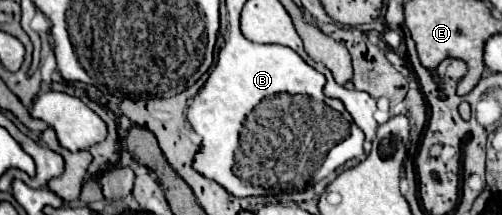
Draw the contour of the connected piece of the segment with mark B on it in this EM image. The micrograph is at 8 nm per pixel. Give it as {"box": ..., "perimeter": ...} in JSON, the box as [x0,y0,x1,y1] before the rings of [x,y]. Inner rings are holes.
{"box":[187,24,365,198],"perimeter":[[[231,24],[229,38],[219,50],[213,72],[187,110],[193,130],[203,138],[199,156],[193,164],[195,170],[219,182],[227,192],[239,198],[309,188],[315,172],[333,146],[347,136],[365,140],[365,134],[353,124],[343,102],[327,98],[323,86],[325,76],[311,68],[297,52],[279,44],[265,46],[249,42],[239,26]],[[241,126],[243,142],[239,142]],[[233,164],[239,176],[233,172]]]}

